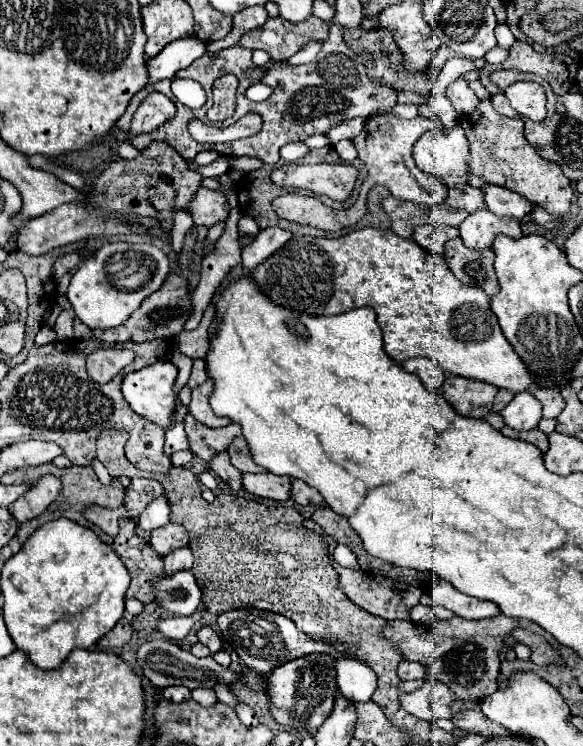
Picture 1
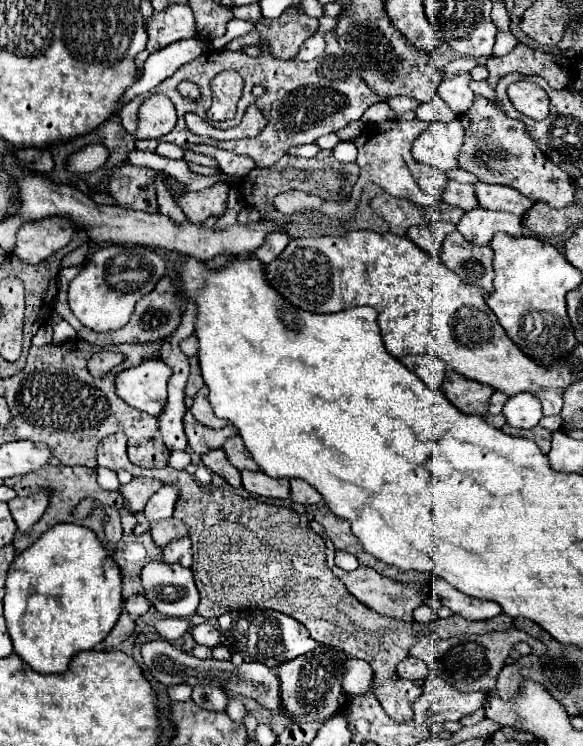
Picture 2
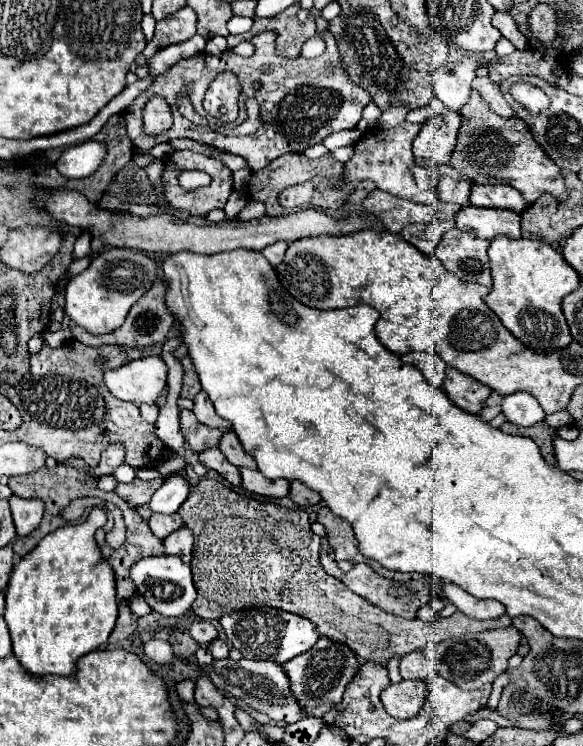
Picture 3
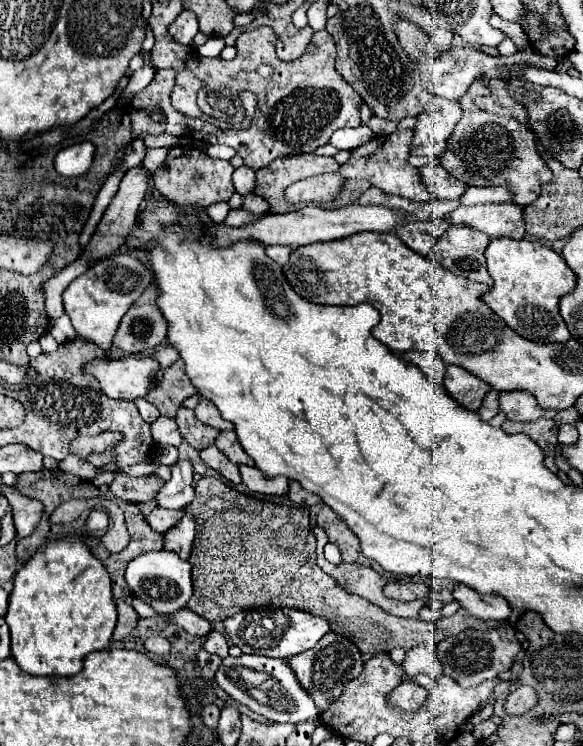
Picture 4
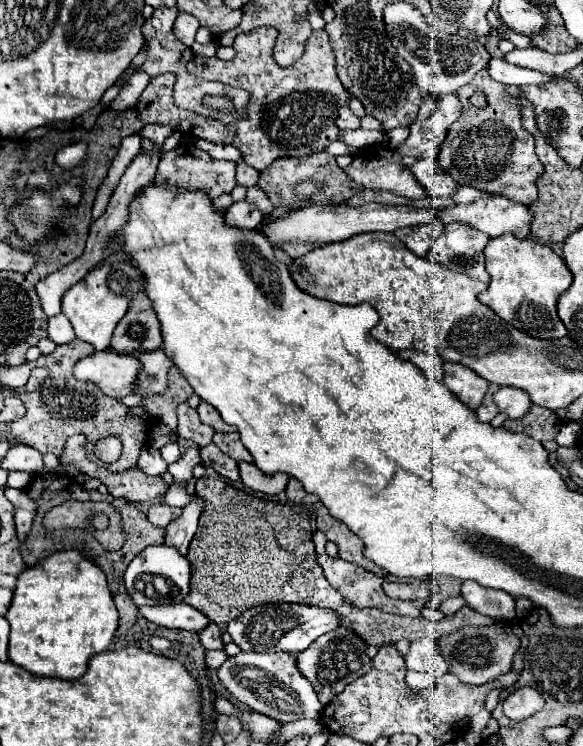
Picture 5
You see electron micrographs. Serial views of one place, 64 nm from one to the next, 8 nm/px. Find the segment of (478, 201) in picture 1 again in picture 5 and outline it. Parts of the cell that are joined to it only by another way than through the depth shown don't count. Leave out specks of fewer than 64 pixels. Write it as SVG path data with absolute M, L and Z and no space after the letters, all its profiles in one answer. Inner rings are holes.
M418 158L414 166L410 166L410 172L414 178L426 188L432 196L450 196L456 190L456 182L438 166L438 162L432 158Z

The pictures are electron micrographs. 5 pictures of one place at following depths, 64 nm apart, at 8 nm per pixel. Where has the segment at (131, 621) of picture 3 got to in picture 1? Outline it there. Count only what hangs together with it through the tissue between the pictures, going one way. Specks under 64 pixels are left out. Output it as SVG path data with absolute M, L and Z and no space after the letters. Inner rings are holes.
M122 618L100 642L98 642L98 648L102 650L108 650L108 648L120 648L124 646L132 636L132 626L126 618Z

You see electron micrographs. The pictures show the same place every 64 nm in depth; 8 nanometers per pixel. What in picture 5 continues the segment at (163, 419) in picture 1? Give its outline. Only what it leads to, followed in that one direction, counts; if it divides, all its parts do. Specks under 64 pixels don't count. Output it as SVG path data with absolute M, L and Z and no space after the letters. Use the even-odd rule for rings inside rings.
M102 350L80 358L74 366L74 376L84 382L94 382L110 398L122 398L130 394L138 368L140 362L134 356Z

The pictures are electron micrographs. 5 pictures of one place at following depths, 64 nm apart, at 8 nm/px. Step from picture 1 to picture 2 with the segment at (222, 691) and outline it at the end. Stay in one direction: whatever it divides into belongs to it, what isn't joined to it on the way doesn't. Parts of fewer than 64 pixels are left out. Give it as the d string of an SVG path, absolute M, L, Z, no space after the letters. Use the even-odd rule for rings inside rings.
M228 698L228 708L226 708L226 712L230 714L230 718L232 718L234 722L244 724L244 718L246 718L246 708L244 708L244 704L242 704L240 700L236 700L236 698Z

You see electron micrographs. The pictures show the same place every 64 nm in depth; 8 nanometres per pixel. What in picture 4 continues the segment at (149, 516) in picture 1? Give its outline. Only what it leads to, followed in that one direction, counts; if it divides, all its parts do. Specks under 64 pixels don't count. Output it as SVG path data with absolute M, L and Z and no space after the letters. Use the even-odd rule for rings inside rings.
M178 460L172 464L172 478L164 484L160 494L156 496L158 506L170 508L170 510L182 510L186 508L194 498L192 488L192 460Z

